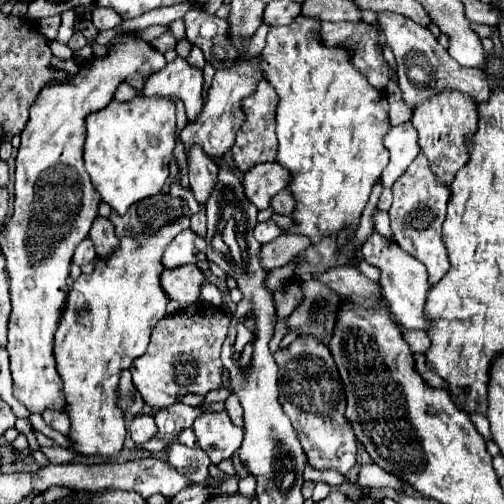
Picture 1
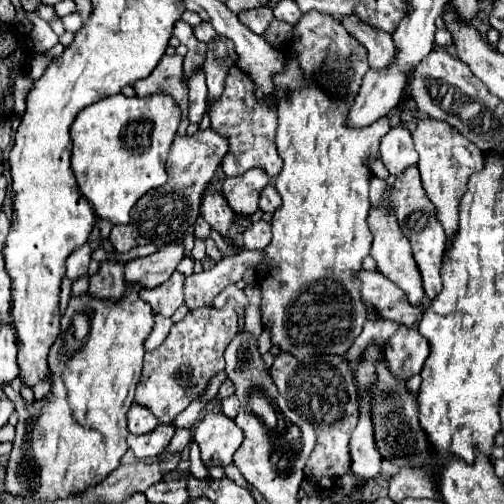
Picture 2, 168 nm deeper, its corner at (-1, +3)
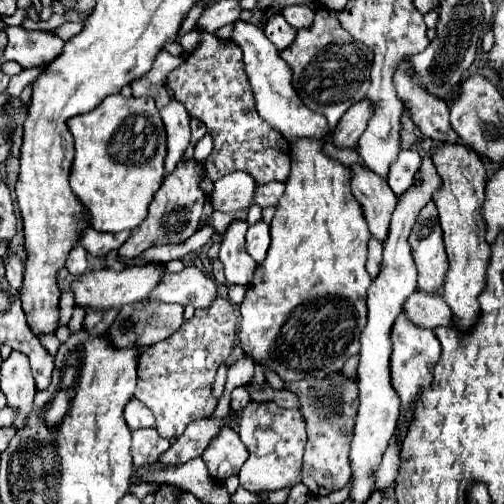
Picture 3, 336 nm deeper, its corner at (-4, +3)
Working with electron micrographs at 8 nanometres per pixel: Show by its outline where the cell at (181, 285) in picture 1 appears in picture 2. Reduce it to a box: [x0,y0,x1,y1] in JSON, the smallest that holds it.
[140,272,184,318]

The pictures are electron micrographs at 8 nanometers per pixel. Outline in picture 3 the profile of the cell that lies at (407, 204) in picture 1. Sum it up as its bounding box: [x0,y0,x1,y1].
[409,202,447,294]

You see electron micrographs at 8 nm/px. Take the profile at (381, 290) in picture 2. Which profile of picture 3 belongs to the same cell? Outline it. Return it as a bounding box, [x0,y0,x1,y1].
[403,292,451,328]

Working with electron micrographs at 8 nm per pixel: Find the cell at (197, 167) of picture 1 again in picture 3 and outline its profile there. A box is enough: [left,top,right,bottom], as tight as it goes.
[219,220,257,284]

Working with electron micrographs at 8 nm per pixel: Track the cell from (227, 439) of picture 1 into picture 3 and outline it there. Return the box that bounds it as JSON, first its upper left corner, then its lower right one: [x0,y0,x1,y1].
[201,426,247,480]

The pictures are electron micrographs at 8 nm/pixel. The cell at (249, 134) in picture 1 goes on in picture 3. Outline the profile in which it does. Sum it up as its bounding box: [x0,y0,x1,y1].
[167,32,289,184]

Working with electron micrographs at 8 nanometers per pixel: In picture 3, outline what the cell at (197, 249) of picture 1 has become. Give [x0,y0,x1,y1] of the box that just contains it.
[71,264,165,308]

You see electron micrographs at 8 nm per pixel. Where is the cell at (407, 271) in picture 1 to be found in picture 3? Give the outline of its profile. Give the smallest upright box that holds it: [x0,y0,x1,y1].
[351,166,397,242]

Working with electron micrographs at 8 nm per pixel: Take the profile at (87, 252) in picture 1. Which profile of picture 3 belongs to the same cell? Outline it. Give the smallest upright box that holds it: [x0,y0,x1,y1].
[65,246,87,276]

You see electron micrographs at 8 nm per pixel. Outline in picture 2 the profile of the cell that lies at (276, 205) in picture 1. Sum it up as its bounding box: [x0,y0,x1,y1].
[260,184,280,212]

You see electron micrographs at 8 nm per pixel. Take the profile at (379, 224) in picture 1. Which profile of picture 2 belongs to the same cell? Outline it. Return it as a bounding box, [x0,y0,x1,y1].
[370,176,386,204]

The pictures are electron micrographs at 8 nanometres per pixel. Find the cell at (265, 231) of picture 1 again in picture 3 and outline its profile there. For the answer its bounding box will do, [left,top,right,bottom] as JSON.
[247,220,271,260]

